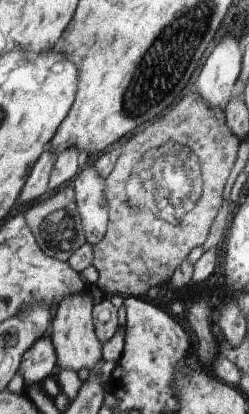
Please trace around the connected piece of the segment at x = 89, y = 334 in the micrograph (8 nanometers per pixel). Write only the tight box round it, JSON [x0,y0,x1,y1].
[52,292,104,372]

